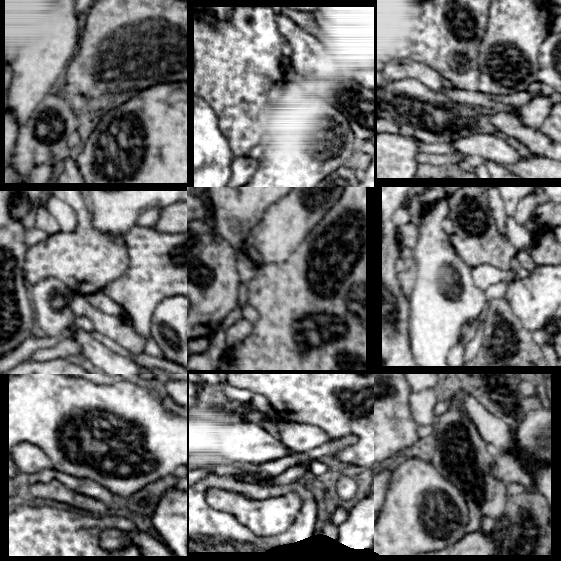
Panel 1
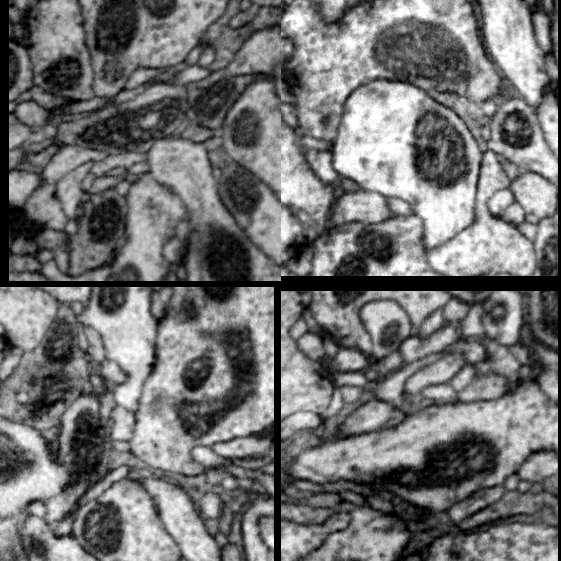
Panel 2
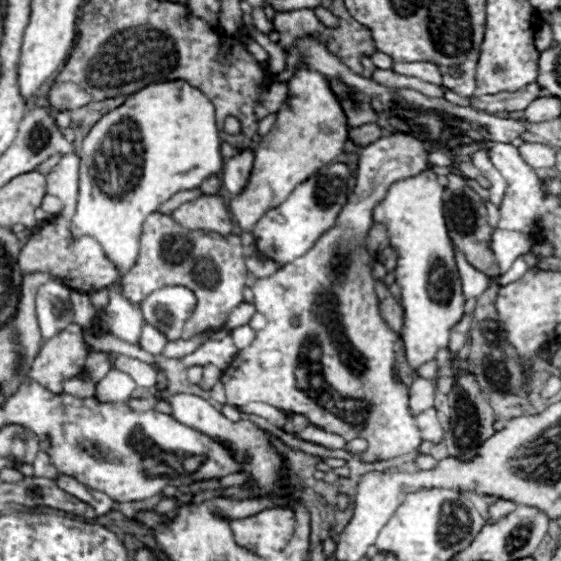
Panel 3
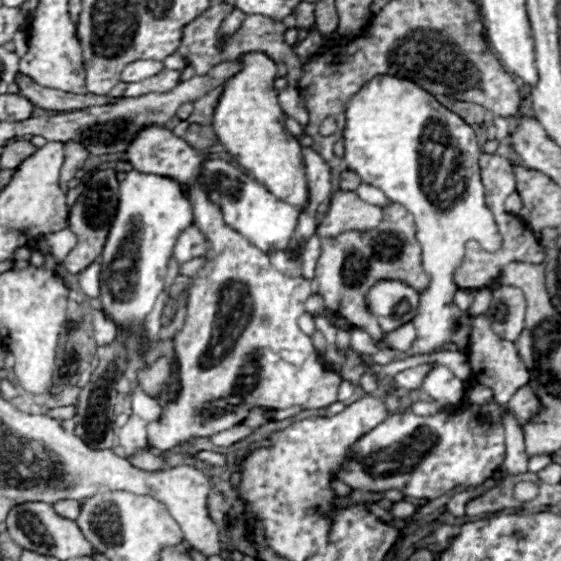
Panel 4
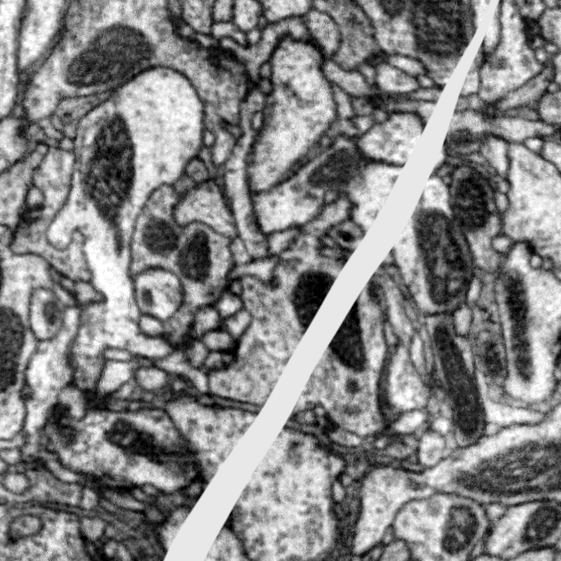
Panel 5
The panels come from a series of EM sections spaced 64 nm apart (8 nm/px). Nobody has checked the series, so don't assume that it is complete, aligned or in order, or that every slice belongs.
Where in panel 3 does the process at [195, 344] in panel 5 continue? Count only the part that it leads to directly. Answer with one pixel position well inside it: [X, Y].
[213, 376]

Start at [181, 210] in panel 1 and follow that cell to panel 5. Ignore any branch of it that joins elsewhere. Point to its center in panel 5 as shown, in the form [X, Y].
[205, 203]

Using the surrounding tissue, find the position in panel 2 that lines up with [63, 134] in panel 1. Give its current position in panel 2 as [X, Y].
[497, 134]

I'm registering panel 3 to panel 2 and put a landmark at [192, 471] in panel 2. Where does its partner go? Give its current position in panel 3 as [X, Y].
[361, 465]

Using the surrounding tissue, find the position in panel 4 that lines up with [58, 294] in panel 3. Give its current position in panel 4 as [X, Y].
[502, 294]

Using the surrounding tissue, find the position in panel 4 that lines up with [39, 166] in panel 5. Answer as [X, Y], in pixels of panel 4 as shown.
[511, 171]

